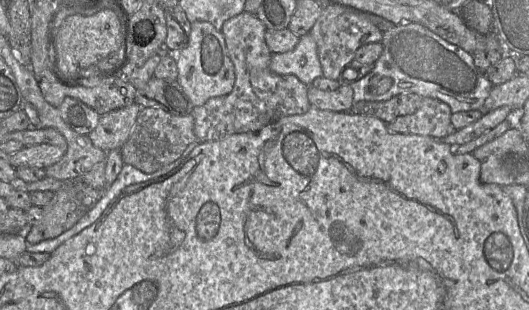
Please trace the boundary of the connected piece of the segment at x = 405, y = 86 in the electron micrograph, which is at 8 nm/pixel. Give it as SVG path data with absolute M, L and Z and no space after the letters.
M415 21L393 24L383 31L380 42L383 50L371 71L350 83L354 102L387 101L399 94L415 93L448 104L452 113L482 110L494 85L475 66L471 53Z

